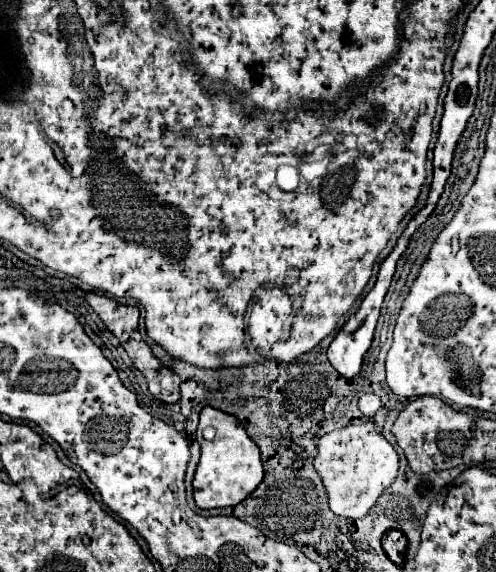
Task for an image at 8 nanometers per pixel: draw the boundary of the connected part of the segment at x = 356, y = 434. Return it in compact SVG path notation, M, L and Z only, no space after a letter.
M362 395L358 405L360 411L368 417L368 421L364 425L344 427L326 433L318 443L318 455L314 459L314 467L320 473L328 491L330 509L342 520L346 518L355 521L364 517L374 507L384 489L394 483L400 465L396 449L386 441L386 437L376 429L376 423L372 421L372 417L380 409L378 395Z

